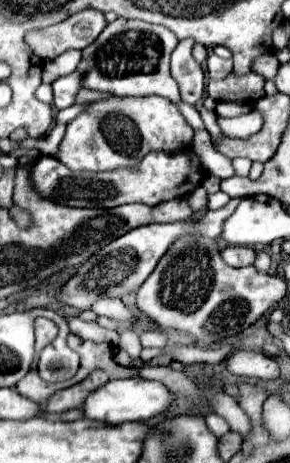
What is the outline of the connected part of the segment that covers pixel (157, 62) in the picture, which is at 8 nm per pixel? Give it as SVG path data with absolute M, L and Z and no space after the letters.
M118 17L116 21L106 25L106 29L98 35L98 39L92 45L82 49L82 61L78 69L84 73L84 87L96 91L110 91L116 95L166 97L172 103L176 103L188 125L192 125L194 129L204 129L200 113L194 105L188 105L180 99L178 85L170 75L170 55L176 49L176 45L176 35L162 25Z

